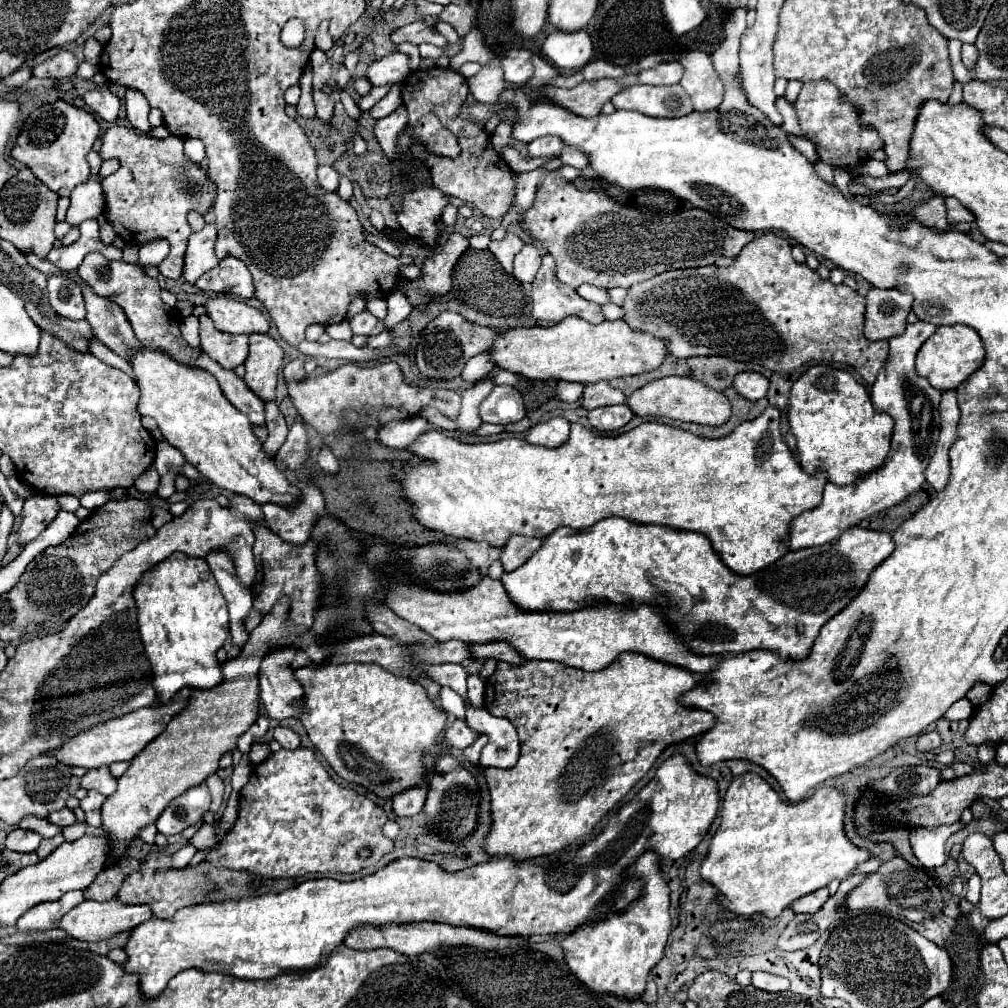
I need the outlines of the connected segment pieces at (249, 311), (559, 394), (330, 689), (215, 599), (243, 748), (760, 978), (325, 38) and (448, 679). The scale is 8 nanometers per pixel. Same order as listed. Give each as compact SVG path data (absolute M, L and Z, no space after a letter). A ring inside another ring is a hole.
M217 297L217 299L209 299L205 307L215 327L221 329L223 333L251 335L251 333L269 331L269 321L265 319L265 315L247 303L229 297Z
M559 381L557 383L557 389L555 389L555 397L565 401L565 403L573 403L573 401L579 401L583 393L583 385L579 383L565 383L565 381Z
M347 663L347 665L325 665L321 669L299 667L295 679L303 687L303 699L297 701L299 721L307 729L309 739L333 767L333 771L349 781L359 783L379 797L393 797L403 789L425 783L425 767L421 765L421 753L429 751L435 755L437 739L445 729L447 715L437 711L429 701L425 687L409 679L401 679L385 671L375 663Z
M173 553L163 563L157 563L149 569L141 581L133 589L135 603L137 603L137 617L139 617L139 633L145 645L145 653L149 657L153 669L153 685L161 703L167 703L171 695L175 695L181 687L195 687L195 689L211 689L223 681L223 673L219 669L219 661L215 657L217 649L223 647L229 635L229 615L227 603L221 595L221 589L207 565L205 559L193 559L185 553Z
M249 729L247 733L243 733L241 737L239 737L239 743L237 743L237 747L239 747L239 751L243 753L243 755L247 755L249 753L249 747L251 747L251 743L257 739L257 729ZM253 731L253 733L251 733Z
M753 973L751 983L753 983L753 987L769 991L769 993L781 993L781 991L789 989L789 981L787 979L771 975L771 973Z
M322 21L315 38L315 47L323 50L325 53L327 53L334 45L333 39L328 32L328 27L328 21Z
M455 663L429 665L429 667L423 667L423 671L427 671L427 675L437 683L455 689L463 699L467 697L467 671L461 665L455 665Z

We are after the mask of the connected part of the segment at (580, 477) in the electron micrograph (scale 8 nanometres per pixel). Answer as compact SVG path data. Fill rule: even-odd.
M769 407L765 409L759 417L755 417L753 421L745 421L741 423L733 433L721 437L721 439L707 439L707 437L699 437L699 435L693 435L689 431L683 431L683 429L677 429L677 427L671 427L671 425L665 425L665 423L657 423L657 421L647 421L647 423L641 423L639 427L627 431L627 433L621 433L621 435L597 435L589 429L585 429L583 425L579 423L571 423L571 433L569 433L569 439L557 447L557 449L547 449L547 447L541 447L541 445L531 445L527 443L523 437L507 437L507 439L501 439L501 441L495 441L495 443L477 443L477 445L465 445L449 435L443 435L435 429L423 433L413 445L409 445L407 449L417 453L423 463L419 467L413 467L413 469L407 469L403 473L397 475L397 479L401 481L401 487L407 495L407 499L415 505L415 517L421 521L421 525L429 527L429 529L435 529L435 531L441 531L449 537L467 537L467 539L473 539L473 541L487 541L495 547L503 547L507 537L519 533L519 535L525 535L525 537L539 537L539 539L545 539L551 531L555 531L557 527L571 527L571 529L587 529L591 525L595 525L597 521L605 519L605 517L625 517L629 521L635 521L635 523L661 523L661 525L669 525L673 529L687 529L687 531L699 531L703 535L707 535L715 547L715 551L721 555L721 559L725 561L725 565L739 573L739 575L751 575L771 563L775 563L779 557L783 557L789 549L789 539L791 539L791 533L789 533L789 527L791 527L791 521L801 515L803 511L809 511L813 507L817 507L821 503L821 495L823 495L823 487L827 483L827 475L825 471L817 471L817 473L805 473L799 465L799 461L795 459L795 455L789 451L789 447L781 441L777 443L777 439L783 439L781 437L781 429L779 429L779 409L777 407Z

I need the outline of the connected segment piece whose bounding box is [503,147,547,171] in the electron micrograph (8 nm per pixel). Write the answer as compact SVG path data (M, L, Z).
M505 147L505 151L503 151L503 159L505 159L505 163L513 169L513 171L533 171L533 169L537 169L541 163L545 163L547 159L537 159L537 161L525 161L525 157L521 157L515 149L511 149L511 147Z

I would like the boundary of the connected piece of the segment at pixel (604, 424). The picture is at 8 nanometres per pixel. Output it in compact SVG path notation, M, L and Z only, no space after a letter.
M613 405L613 407L597 407L589 411L587 419L589 425L593 425L597 431L615 431L629 423L633 413L629 411L627 405Z

